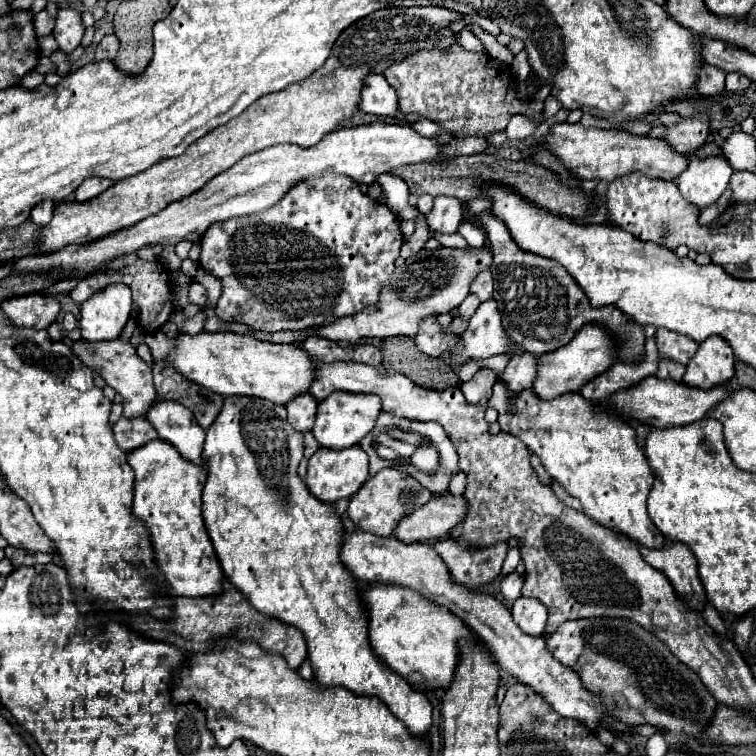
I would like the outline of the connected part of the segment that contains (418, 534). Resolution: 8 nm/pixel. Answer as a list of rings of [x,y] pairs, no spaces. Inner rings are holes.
[[[443,494],[431,498],[427,504],[421,508],[413,510],[413,514],[403,516],[393,534],[397,540],[403,544],[413,544],[413,542],[429,542],[435,538],[441,538],[449,534],[461,518],[467,514],[467,502],[463,496],[453,496],[453,494]]]

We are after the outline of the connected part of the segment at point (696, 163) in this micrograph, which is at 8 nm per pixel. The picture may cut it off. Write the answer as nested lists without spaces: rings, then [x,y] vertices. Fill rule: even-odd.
[[[691,156],[687,170],[677,178],[677,186],[689,204],[705,210],[721,198],[731,174],[733,168],[729,168],[729,162],[723,158],[709,156],[705,160],[697,160]]]

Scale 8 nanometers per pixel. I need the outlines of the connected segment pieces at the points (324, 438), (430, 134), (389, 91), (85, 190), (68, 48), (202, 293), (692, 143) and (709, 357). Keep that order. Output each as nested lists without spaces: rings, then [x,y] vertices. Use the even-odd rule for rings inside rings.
[[[331,392],[327,400],[319,400],[313,436],[317,442],[331,450],[343,450],[353,444],[359,444],[363,436],[367,436],[381,412],[381,400],[373,394],[351,394],[351,392]]]
[[[425,118],[417,120],[417,122],[413,124],[413,128],[415,128],[415,130],[417,130],[421,136],[425,136],[425,138],[437,138],[437,134],[443,130],[439,122],[433,122],[433,120],[425,120]]]
[[[371,74],[365,78],[359,110],[367,112],[367,114],[391,116],[391,118],[395,118],[399,114],[397,92],[381,74]]]
[[[89,178],[81,184],[81,188],[77,188],[75,192],[75,200],[77,202],[87,202],[95,196],[99,196],[101,192],[105,192],[113,182],[111,180],[97,180],[97,178]]]
[[[63,8],[57,12],[55,16],[55,26],[53,26],[53,36],[59,44],[59,50],[63,52],[73,52],[83,38],[83,24],[81,24],[81,16],[77,10],[73,8]]]
[[[193,282],[193,284],[189,286],[189,302],[197,304],[197,306],[201,306],[201,308],[207,304],[207,290],[205,290],[199,282]]]
[[[699,116],[699,118],[685,118],[677,124],[669,124],[669,132],[665,140],[673,148],[677,148],[677,152],[683,152],[683,154],[689,152],[691,156],[693,150],[705,144],[707,134],[709,134],[709,122],[705,116]]]
[[[711,336],[699,344],[697,354],[687,364],[683,382],[697,388],[713,388],[713,384],[725,384],[735,376],[735,356],[729,344],[721,336]]]

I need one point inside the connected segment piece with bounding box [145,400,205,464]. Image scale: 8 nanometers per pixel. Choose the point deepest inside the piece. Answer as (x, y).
(174, 423)

